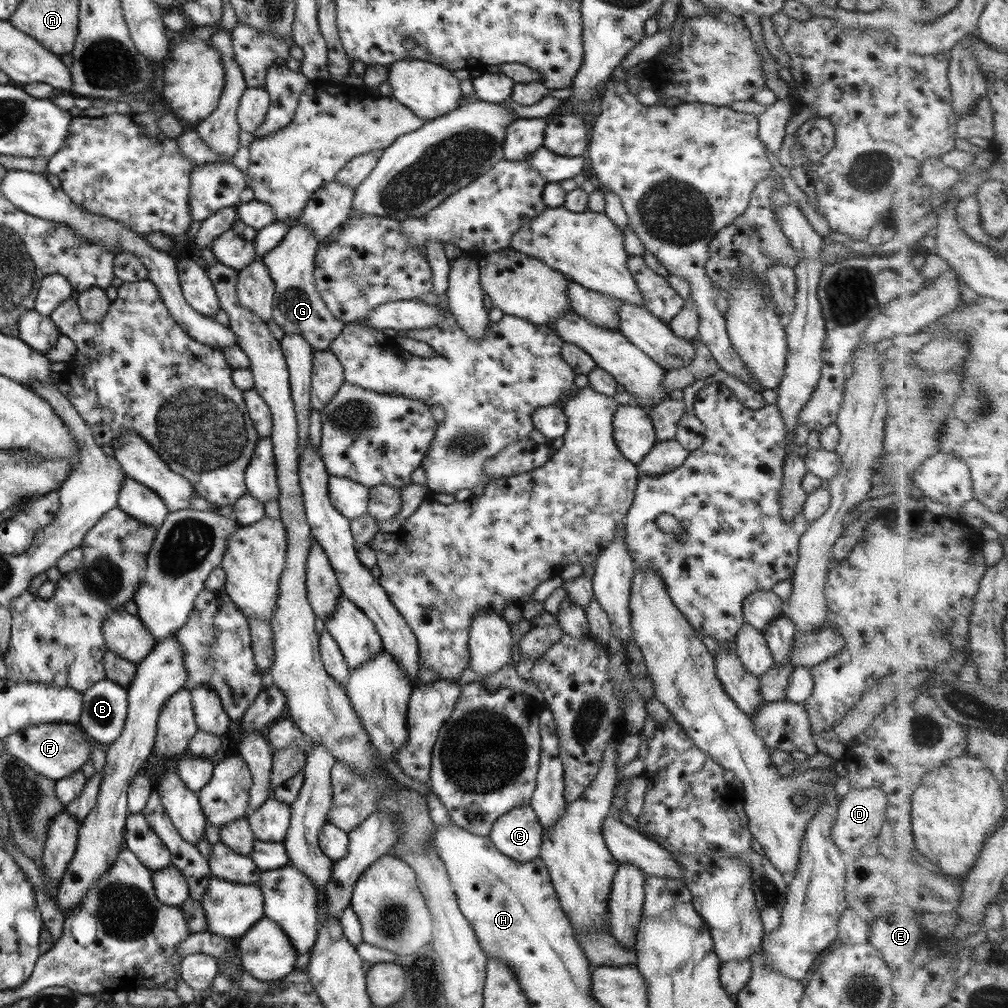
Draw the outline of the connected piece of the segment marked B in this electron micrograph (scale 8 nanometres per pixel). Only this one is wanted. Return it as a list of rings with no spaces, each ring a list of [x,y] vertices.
[[[106,678],[99,680],[82,693],[77,725],[91,742],[104,747],[122,732],[126,708],[126,689]]]

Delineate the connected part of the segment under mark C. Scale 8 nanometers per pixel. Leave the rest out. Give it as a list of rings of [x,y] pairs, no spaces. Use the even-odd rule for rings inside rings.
[[[518,806],[499,816],[488,839],[507,858],[529,862],[538,857],[543,832],[531,807]]]

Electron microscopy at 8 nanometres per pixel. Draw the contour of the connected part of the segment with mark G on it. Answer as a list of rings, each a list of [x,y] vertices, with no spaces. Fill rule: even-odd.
[[[297,223],[288,229],[283,240],[275,248],[259,258],[274,285],[274,302],[271,306],[273,322],[284,333],[298,333],[301,339],[309,344],[312,352],[328,350],[329,344],[345,326],[331,317],[325,303],[315,291],[314,256],[319,244],[308,228]]]

